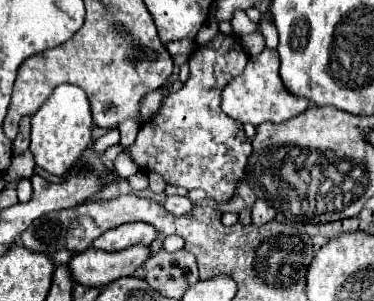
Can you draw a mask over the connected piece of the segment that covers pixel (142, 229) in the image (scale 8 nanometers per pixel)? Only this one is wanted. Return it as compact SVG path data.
M128 223L128 225L120 225L116 229L106 231L104 235L100 235L98 239L94 239L94 247L102 249L108 247L104 251L122 251L126 247L132 247L136 243L144 243L150 245L156 237L156 229L148 223Z

